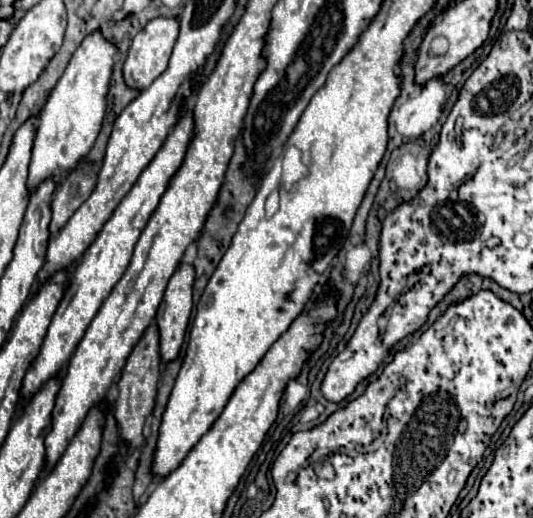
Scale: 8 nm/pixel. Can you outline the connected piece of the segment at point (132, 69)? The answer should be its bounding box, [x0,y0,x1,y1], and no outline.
[123,16,179,90]

